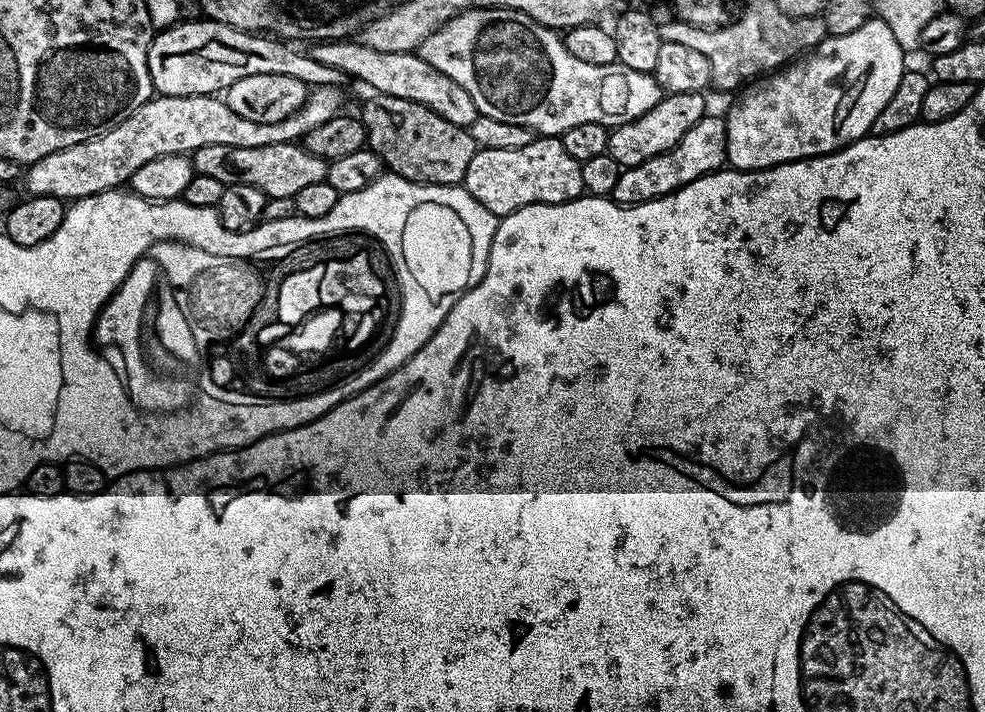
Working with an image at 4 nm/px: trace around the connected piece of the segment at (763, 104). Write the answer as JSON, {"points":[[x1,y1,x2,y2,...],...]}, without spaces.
{"points":[[882,18,867,20,851,34,825,36,817,48,811,49,807,58,797,59,749,83,739,93,741,96,733,102,732,109,724,120,727,163,738,172,758,172,776,164,788,164,792,160,827,156,829,152,839,152,841,148,848,147,855,140,864,139,871,133,874,118,878,118,882,106,890,102,894,89,906,71,904,59,904,48,898,46,894,30,890,30,890,26]]}

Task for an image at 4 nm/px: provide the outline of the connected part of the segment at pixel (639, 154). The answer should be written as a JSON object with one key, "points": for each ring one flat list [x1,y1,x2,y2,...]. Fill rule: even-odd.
{"points":[[670,92,661,95,657,104,650,106,646,114,625,124,619,124,608,134,608,155,618,162,621,169,633,168,658,154,667,152,709,111,704,92]]}

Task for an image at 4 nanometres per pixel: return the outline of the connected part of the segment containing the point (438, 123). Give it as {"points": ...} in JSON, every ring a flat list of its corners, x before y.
{"points":[[369,95,364,104,362,119,366,133,367,147,382,161,389,173,407,180,415,180,417,184,451,184,459,185,466,174,466,166,470,166,470,158,478,151,475,142,470,138,468,129,454,126,454,122,446,122,438,114,434,114,426,106,415,104,413,100,399,100,393,96]]}

